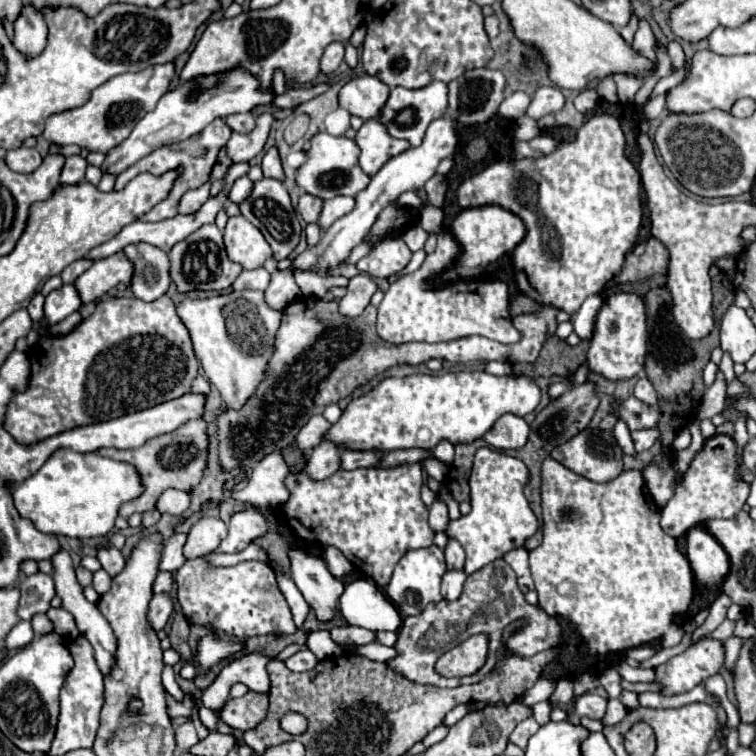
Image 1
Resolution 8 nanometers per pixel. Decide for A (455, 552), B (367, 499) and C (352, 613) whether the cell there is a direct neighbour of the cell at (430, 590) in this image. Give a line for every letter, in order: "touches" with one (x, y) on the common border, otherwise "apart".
A: touches (445, 559)
B: touches (401, 557)
C: touches (392, 602)

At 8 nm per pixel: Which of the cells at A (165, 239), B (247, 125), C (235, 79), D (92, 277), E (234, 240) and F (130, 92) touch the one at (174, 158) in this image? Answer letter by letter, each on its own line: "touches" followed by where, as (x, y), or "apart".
A: touches (158, 220)
B: touches (227, 125)
C: touches (171, 144)
D: apart
E: apart
F: apart

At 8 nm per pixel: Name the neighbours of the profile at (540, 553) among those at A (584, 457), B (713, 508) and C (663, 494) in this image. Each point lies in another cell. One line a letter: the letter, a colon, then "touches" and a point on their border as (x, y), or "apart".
A: touches (581, 475)
B: touches (663, 530)
C: touches (649, 491)

